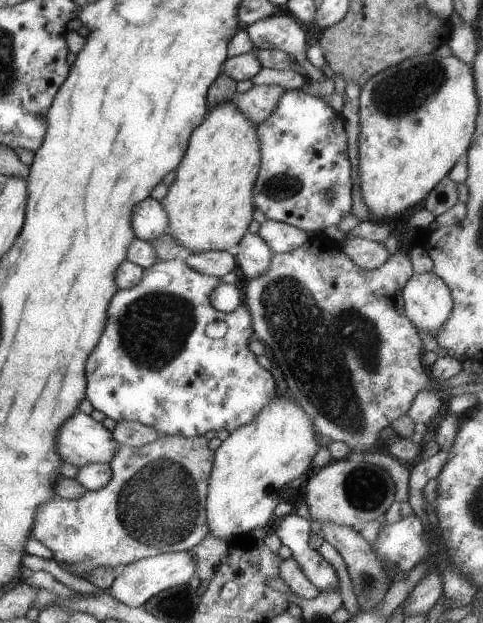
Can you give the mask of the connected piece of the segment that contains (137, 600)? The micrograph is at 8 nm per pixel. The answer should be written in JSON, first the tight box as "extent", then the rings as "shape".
{"extent":[110,549,195,607],"shape":[[[190,549],[144,557],[119,568],[110,586],[110,596],[129,607],[141,606],[143,602],[161,590],[170,588],[170,586],[187,584],[193,574],[195,574],[194,559],[192,559]]]}

